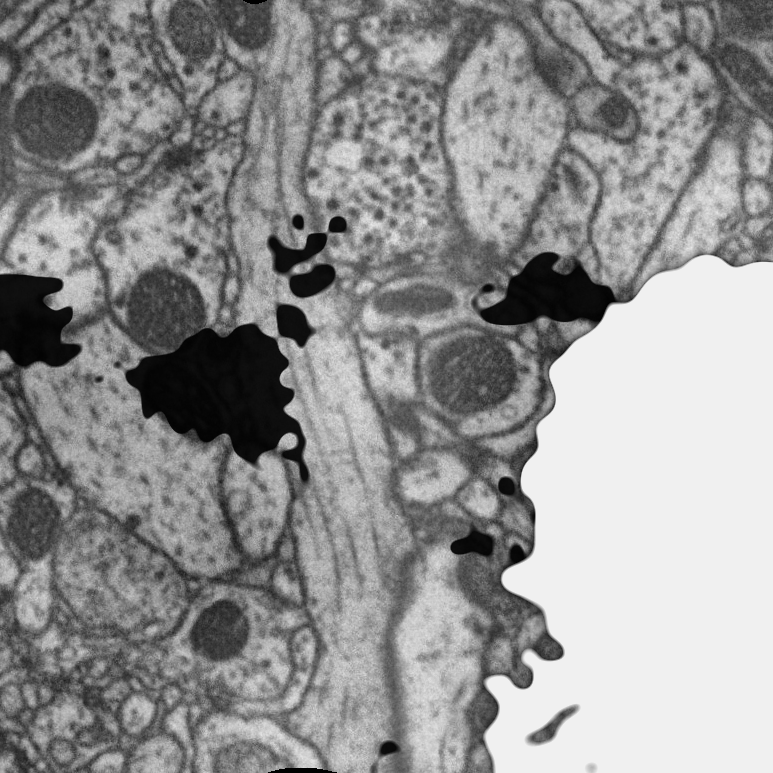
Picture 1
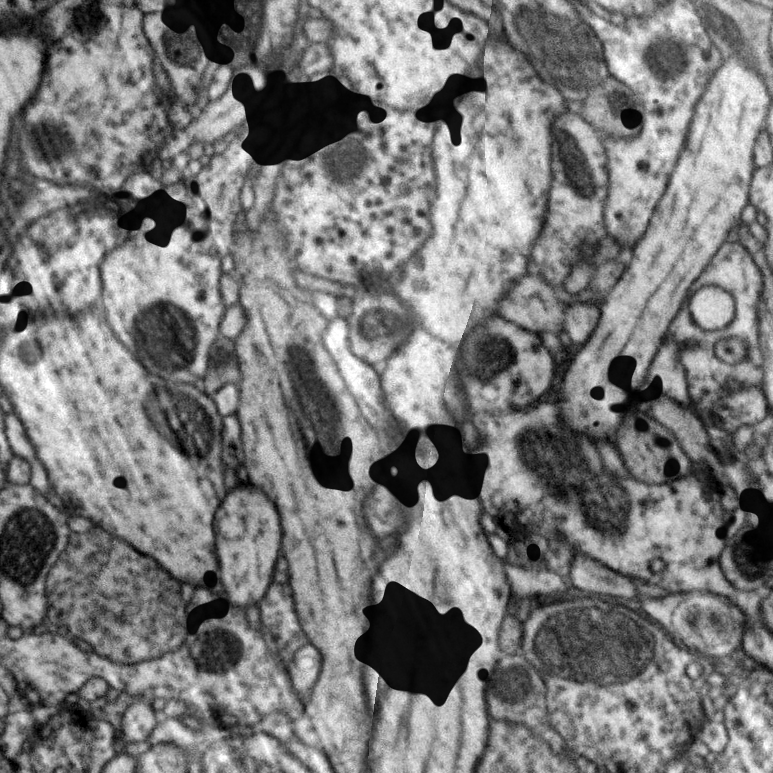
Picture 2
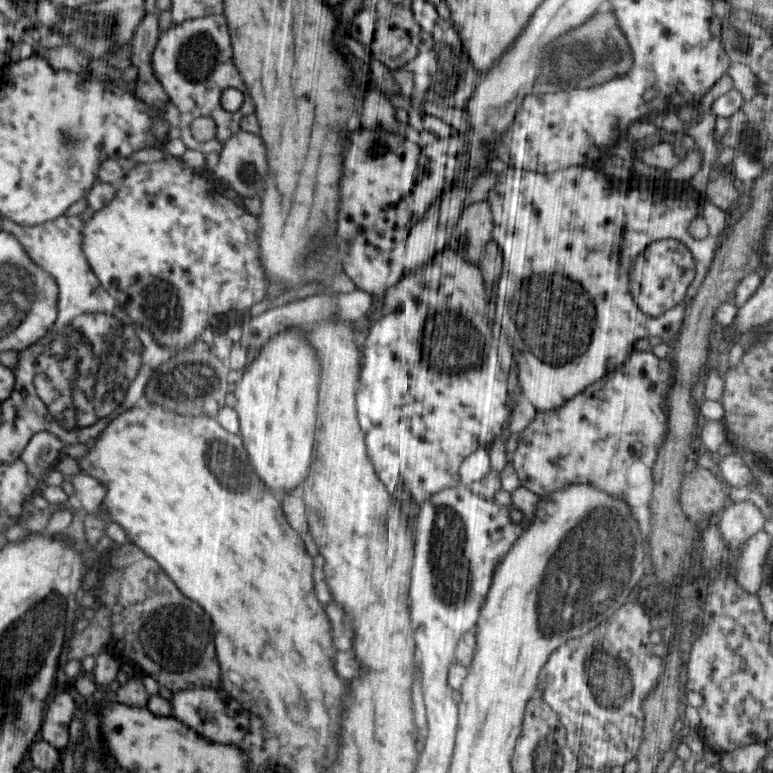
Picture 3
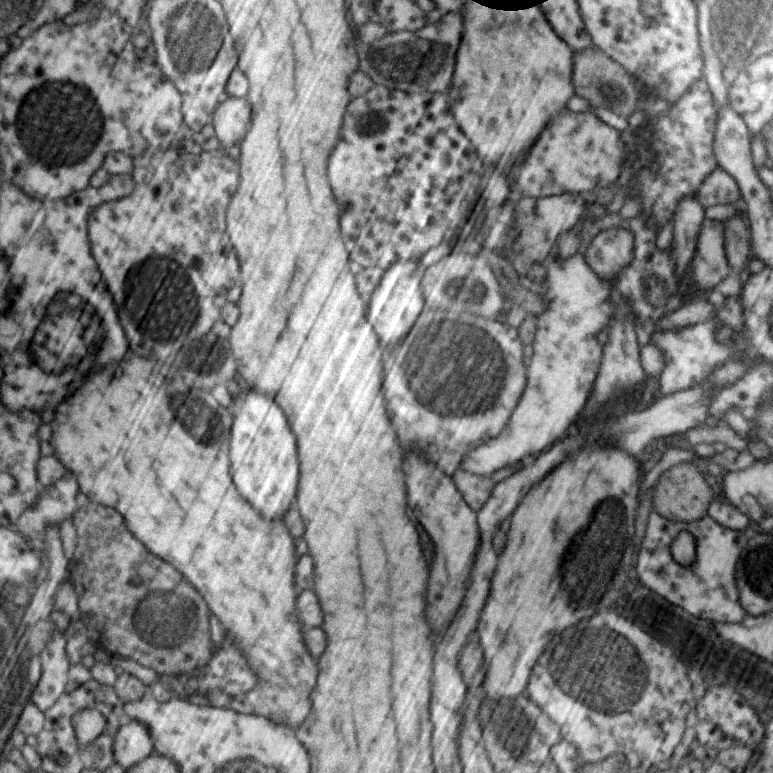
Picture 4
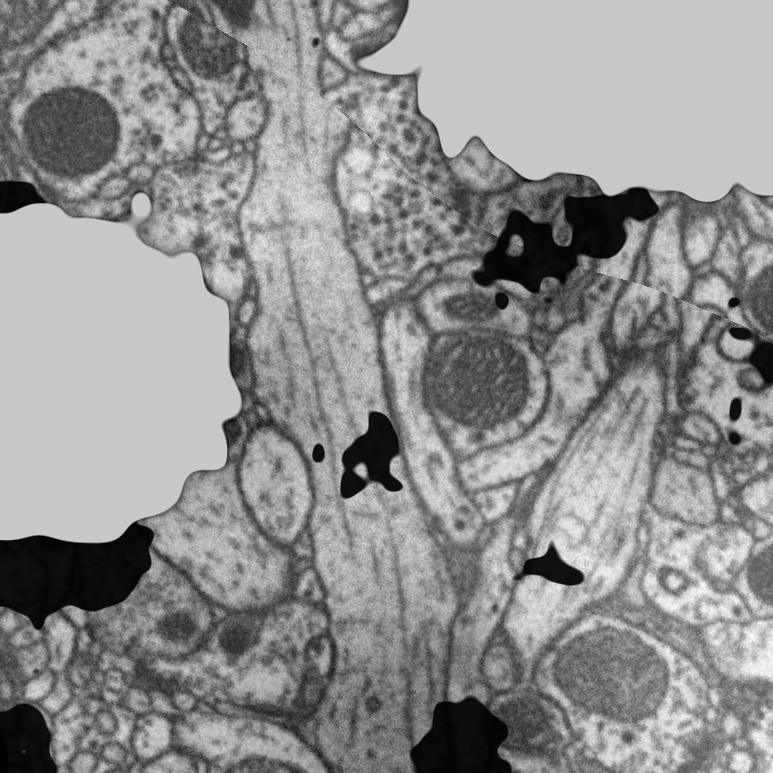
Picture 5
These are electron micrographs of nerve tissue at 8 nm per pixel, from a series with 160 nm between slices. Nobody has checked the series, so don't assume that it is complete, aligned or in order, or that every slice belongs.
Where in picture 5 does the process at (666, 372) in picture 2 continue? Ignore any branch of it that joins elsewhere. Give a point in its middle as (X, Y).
(670, 279)

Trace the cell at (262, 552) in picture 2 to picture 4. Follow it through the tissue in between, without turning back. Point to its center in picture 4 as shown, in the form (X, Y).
(265, 459)

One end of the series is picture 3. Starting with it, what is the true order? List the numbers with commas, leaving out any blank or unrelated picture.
3, 4, 5, 1, 2

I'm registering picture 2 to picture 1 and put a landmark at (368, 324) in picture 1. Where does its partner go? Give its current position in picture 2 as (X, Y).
(365, 344)

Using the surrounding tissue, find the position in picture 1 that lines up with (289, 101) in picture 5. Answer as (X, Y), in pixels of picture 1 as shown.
(273, 92)

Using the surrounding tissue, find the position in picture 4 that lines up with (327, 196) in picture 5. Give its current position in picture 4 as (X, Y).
(311, 187)

